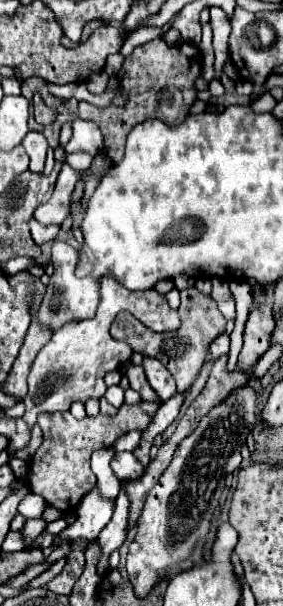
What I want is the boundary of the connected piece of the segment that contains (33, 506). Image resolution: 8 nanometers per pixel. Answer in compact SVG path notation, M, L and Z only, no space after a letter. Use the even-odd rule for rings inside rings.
M27 493L27 497L23 497L23 501L19 503L19 513L23 517L27 517L27 519L29 517L41 517L45 507L47 507L47 503L45 503L45 499L41 495Z

